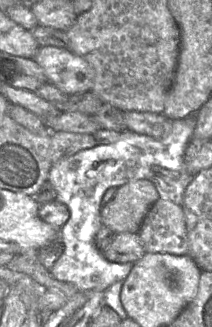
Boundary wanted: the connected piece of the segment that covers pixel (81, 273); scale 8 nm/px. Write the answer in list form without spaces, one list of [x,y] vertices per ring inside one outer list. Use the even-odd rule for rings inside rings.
[[[184,119],[169,120],[170,131],[161,139],[138,134],[130,130],[121,131],[120,138],[113,143],[98,144],[95,147],[84,149],[76,154],[60,159],[52,164],[48,182],[56,190],[56,200],[64,203],[69,209],[69,219],[60,229],[59,239],[64,246],[64,251],[50,274],[58,281],[73,284],[79,291],[94,290],[105,292],[109,286],[117,281],[124,281],[130,273],[134,263],[115,263],[104,258],[94,245],[95,235],[103,226],[101,221],[101,201],[105,191],[117,188],[131,180],[146,179],[153,183],[160,199],[182,205],[185,190],[191,182],[193,175],[185,166],[184,153],[192,140],[196,124],[185,122]]]

